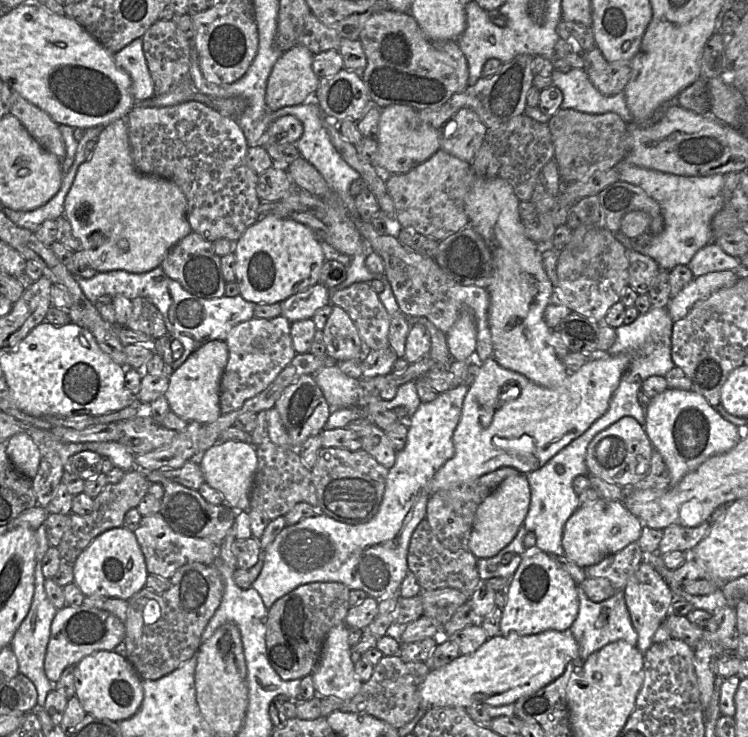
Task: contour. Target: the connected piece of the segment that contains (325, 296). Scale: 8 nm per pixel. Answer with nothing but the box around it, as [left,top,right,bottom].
[281,284,329,323]

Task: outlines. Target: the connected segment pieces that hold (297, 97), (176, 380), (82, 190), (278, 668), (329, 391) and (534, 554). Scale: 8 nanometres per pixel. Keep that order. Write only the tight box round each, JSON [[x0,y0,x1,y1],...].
[[265,45,320,111],[164,340,229,424],[63,118,193,273],[266,582,350,680],[313,365,363,412],[500,547,579,636]]

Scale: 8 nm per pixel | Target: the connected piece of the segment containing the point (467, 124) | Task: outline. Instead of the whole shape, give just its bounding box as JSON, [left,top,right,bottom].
[440,108,487,163]

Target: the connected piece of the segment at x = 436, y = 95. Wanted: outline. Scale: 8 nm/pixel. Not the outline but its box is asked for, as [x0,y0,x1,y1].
[359,10,469,109]

